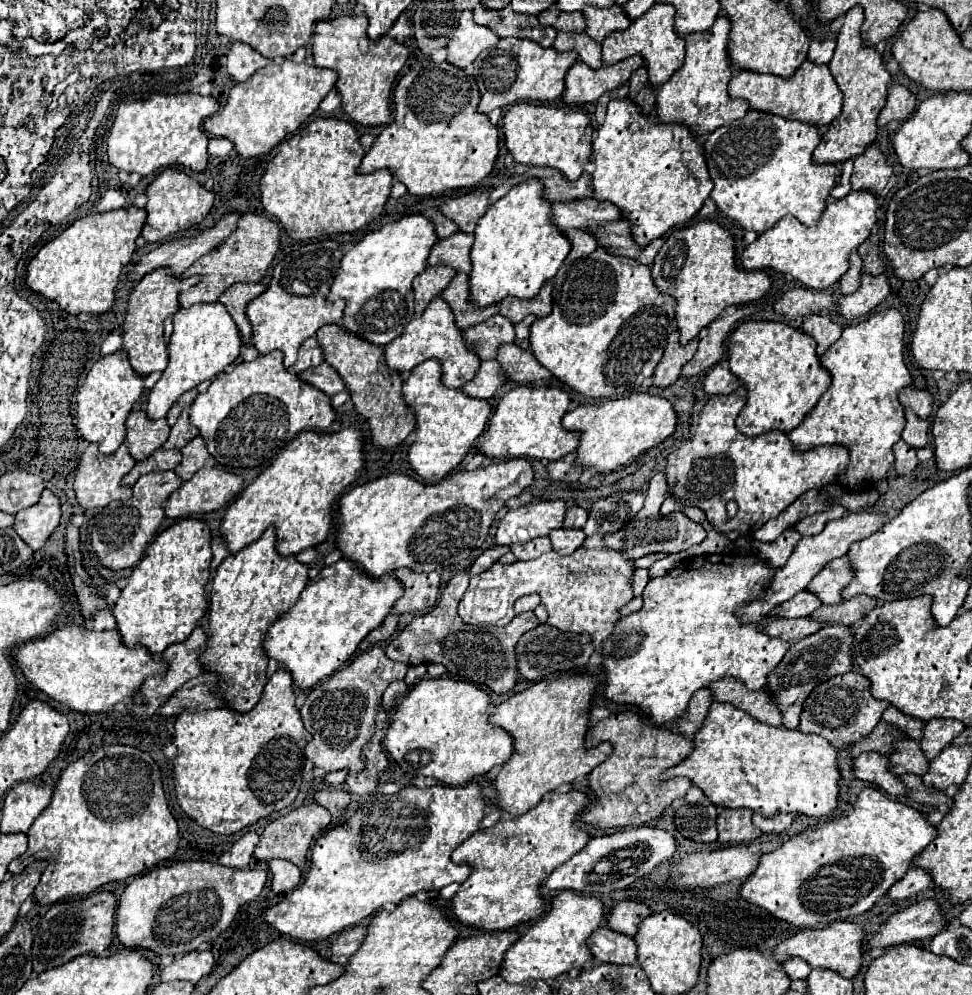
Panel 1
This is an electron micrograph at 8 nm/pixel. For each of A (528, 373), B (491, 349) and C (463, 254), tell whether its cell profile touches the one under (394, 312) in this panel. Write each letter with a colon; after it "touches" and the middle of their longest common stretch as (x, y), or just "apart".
A: apart
B: apart
C: touches (430, 251)

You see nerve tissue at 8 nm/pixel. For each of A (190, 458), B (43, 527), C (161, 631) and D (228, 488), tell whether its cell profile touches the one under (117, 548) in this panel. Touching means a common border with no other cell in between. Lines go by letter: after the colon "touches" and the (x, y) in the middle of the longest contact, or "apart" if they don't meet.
A: touches (178, 476)
B: apart
C: touches (145, 552)
D: touches (168, 497)

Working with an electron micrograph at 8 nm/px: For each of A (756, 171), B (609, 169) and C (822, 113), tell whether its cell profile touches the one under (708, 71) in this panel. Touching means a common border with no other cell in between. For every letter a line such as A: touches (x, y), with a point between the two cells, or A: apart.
A: touches (726, 123)
B: touches (679, 123)
C: touches (736, 97)

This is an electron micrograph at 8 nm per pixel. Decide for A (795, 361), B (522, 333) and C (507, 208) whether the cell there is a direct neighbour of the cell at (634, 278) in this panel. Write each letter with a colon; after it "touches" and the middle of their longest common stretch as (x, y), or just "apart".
A: apart
B: touches (529, 332)
C: touches (557, 270)

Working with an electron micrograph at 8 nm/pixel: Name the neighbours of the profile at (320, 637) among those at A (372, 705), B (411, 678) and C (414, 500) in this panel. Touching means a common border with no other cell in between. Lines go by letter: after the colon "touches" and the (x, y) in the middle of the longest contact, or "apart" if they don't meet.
A: touches (328, 677)
B: apart
C: touches (363, 569)

